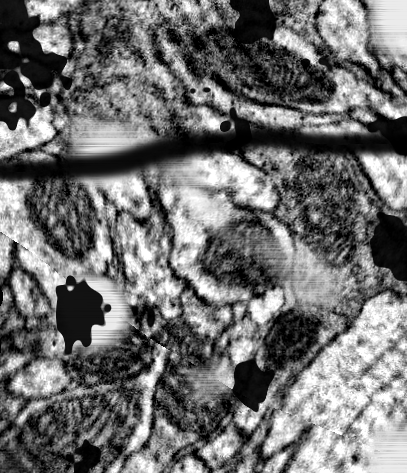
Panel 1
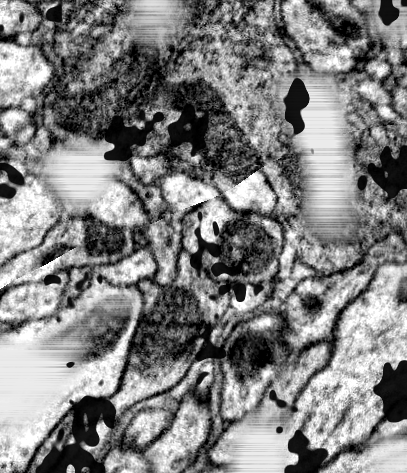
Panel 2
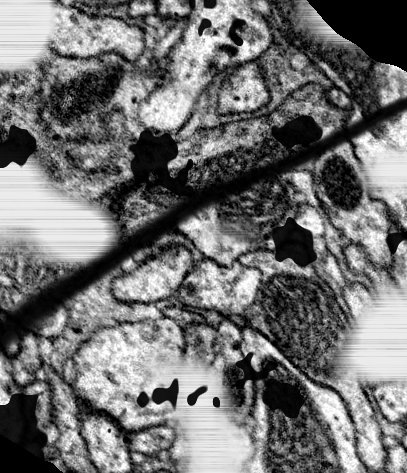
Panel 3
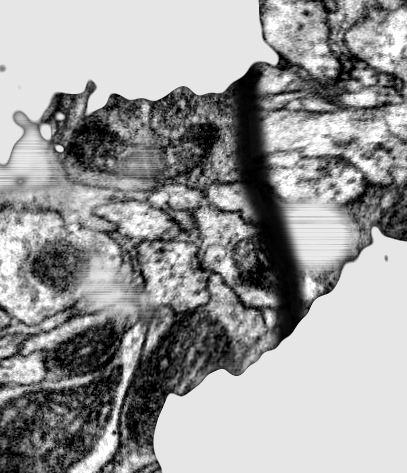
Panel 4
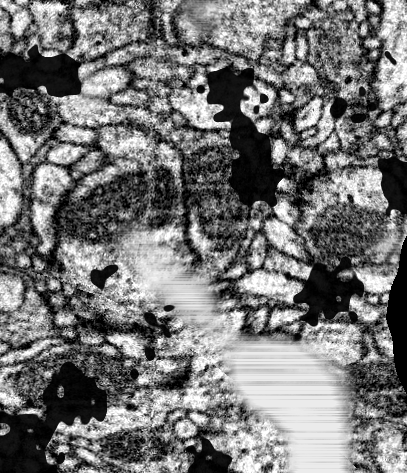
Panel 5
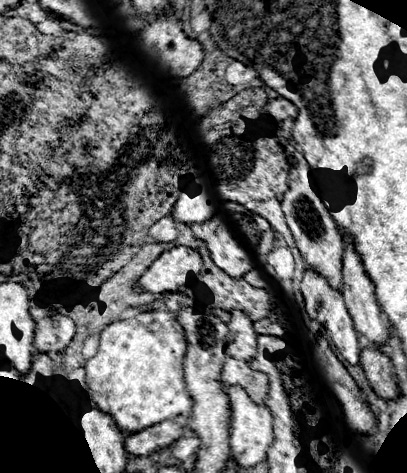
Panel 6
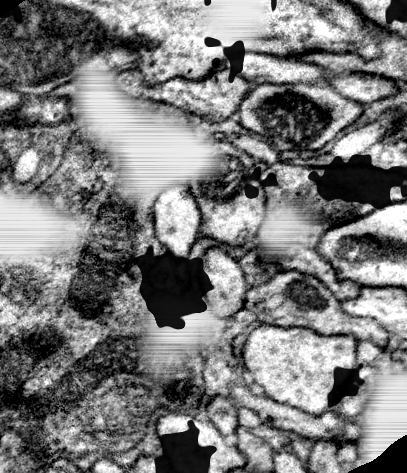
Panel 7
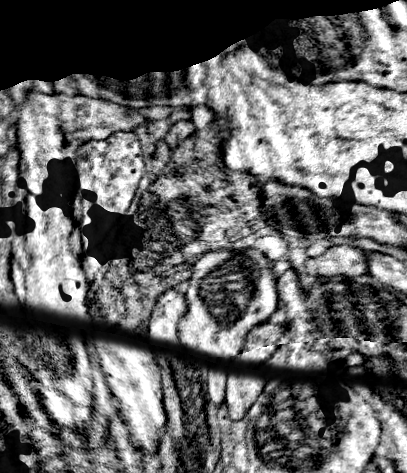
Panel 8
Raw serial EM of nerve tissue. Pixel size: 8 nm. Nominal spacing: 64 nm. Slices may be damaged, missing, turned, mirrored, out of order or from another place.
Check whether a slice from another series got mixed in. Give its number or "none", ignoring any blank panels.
5

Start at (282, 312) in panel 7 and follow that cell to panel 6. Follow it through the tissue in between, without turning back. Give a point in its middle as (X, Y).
(208, 332)

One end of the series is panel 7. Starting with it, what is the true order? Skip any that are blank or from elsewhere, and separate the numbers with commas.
7, 2, 6, 3, 4, 1, 8

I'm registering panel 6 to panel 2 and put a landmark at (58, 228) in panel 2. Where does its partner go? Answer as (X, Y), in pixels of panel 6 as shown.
(173, 319)

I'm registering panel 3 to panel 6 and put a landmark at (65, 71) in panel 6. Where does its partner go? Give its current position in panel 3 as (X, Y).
(54, 96)

